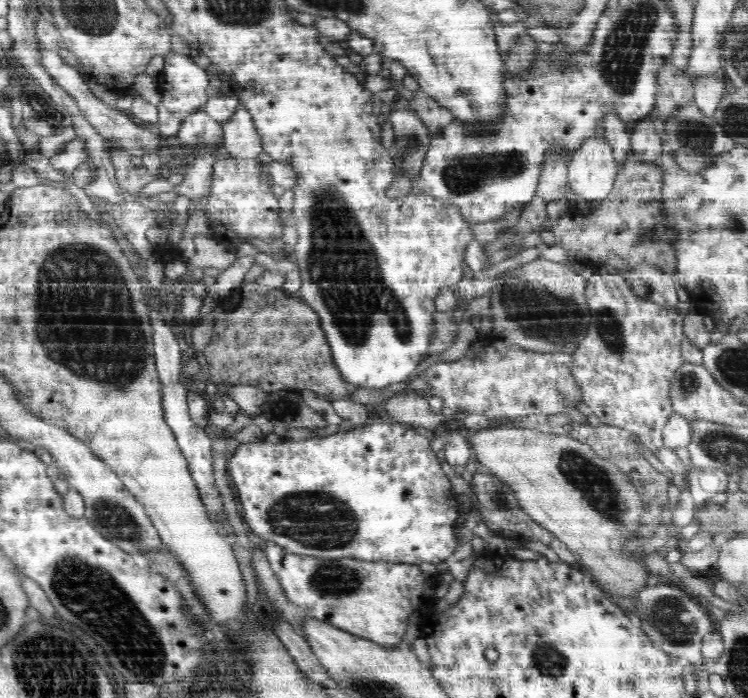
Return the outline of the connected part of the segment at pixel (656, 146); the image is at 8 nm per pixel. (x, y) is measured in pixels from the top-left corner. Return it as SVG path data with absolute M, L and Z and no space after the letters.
M651 117L636 122L629 129L630 144L634 155L645 163L659 161L659 157L664 153L664 143L662 137L654 126L654 119Z

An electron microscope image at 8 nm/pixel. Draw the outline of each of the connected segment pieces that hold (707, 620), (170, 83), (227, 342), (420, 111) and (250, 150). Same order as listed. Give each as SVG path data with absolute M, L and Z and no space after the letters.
M660 581L654 587L646 586L640 589L637 592L637 602L638 606L634 608L632 617L658 649L673 657L685 657L693 666L703 663L704 656L701 653L703 638L717 632L718 627L711 616L708 616L702 607L687 595L686 590Z
M170 52L164 57L164 90L166 94L162 96L162 104L158 105L158 118L155 129L159 134L166 136L176 136L182 119L190 112L200 109L206 104L210 91L208 86L208 74L196 65L193 58L186 54L174 54Z
M245 280L210 314L215 316L215 325L204 359L214 381L227 386L255 386L266 393L310 390L330 402L350 398L356 391L357 386L348 384L334 366L321 320L302 298Z
M420 88L415 92L411 101L402 100L398 104L388 102L388 107L403 107L404 105L410 105L413 110L416 110L415 115L426 125L430 137L446 128L446 124L450 124L453 120L452 113L447 108L441 108L436 100L430 98Z
M239 103L236 112L221 123L223 130L223 155L256 159L263 152L260 135L254 126L252 115Z

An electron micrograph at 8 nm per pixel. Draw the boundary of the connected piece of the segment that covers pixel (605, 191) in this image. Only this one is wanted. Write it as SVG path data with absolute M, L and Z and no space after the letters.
M590 137L571 154L568 182L579 200L606 199L617 175L614 151L604 137Z

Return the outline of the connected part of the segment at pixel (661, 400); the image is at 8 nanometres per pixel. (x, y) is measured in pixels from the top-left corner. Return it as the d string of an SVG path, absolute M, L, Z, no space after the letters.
M593 274L586 281L584 296L590 309L590 326L572 354L571 368L575 383L582 390L582 403L592 409L600 424L618 427L636 435L641 444L655 454L663 448L663 431L674 413L670 382L685 362L681 355L685 313L676 307L663 307L636 295L620 274Z

